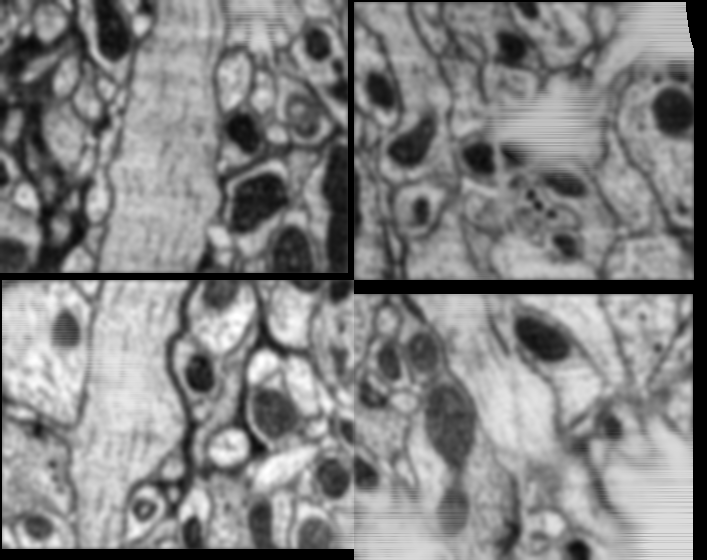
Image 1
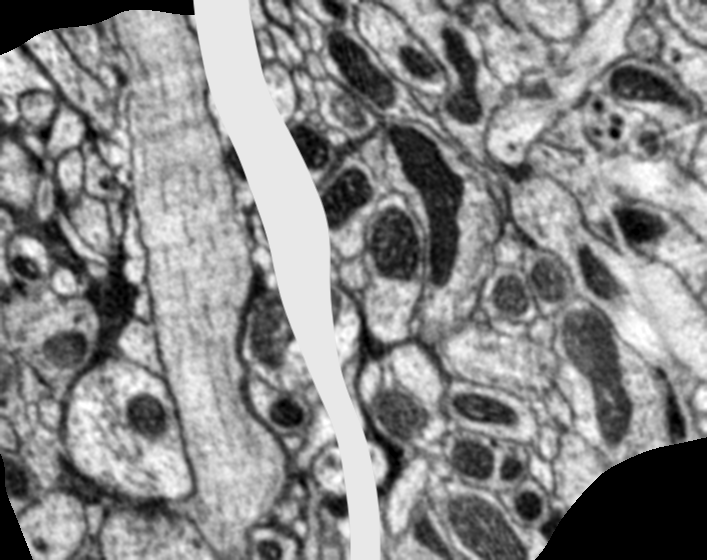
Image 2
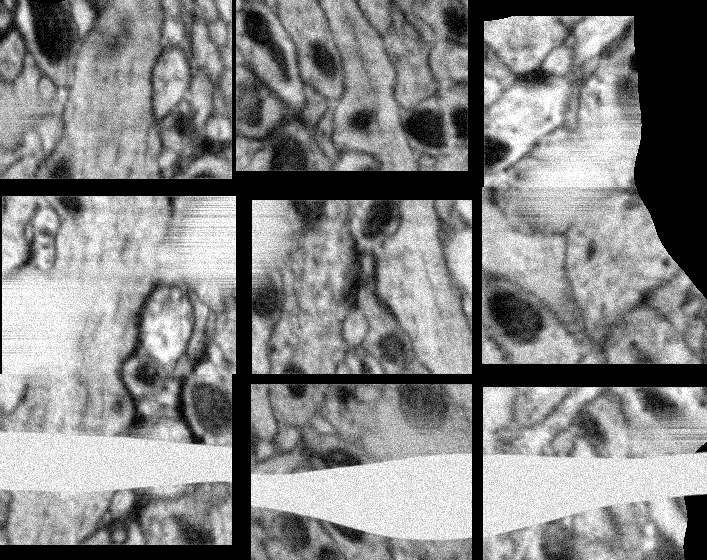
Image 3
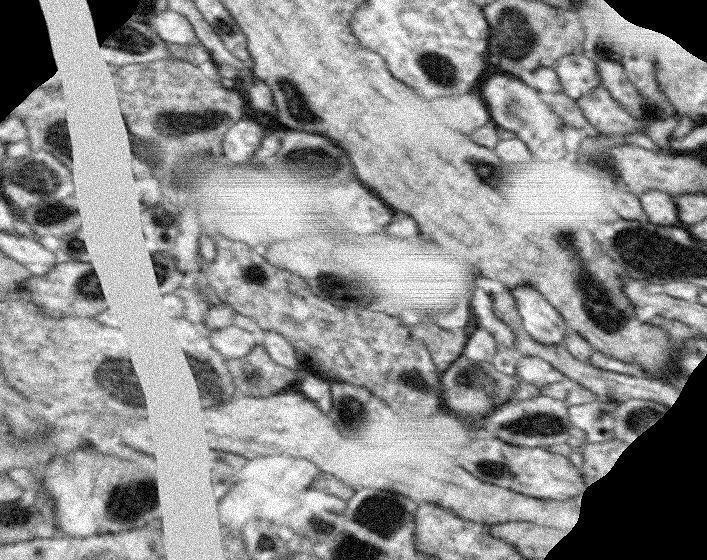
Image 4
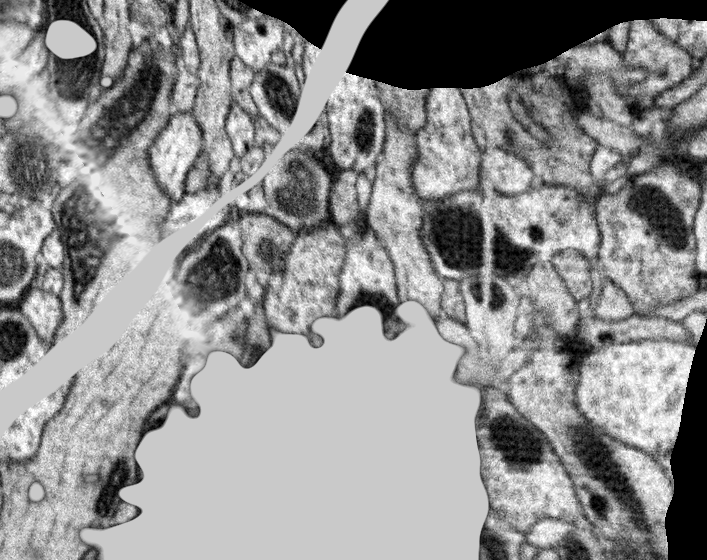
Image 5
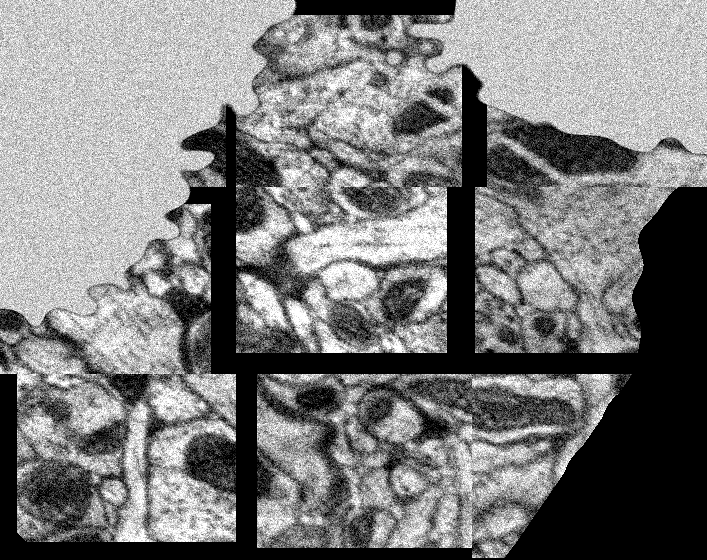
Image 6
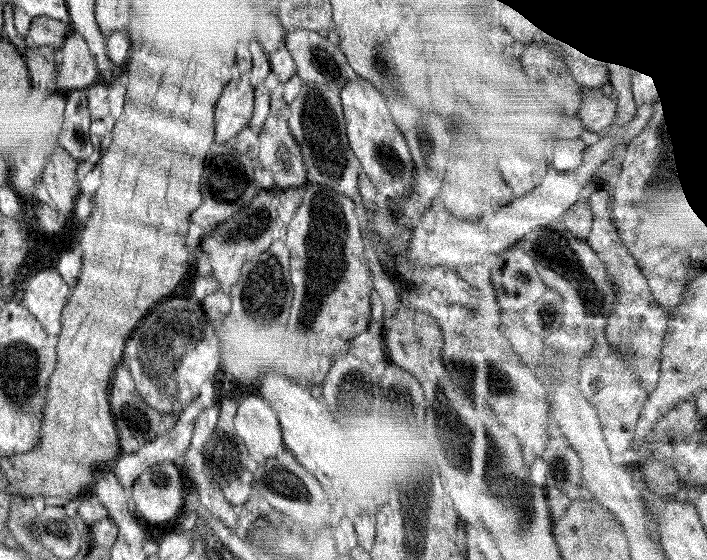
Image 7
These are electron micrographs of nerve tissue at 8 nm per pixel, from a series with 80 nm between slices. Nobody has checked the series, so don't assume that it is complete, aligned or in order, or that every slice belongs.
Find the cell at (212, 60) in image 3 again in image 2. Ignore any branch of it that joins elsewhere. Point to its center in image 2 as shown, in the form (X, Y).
(288, 53)

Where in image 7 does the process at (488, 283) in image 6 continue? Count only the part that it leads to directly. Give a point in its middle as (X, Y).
(324, 553)

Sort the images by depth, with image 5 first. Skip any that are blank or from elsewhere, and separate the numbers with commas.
5, 4, 3, 1, 2, 7, 6

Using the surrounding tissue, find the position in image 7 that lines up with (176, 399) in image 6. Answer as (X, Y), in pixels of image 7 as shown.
(50, 307)

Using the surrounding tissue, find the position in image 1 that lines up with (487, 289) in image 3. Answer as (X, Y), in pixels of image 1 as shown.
(519, 318)

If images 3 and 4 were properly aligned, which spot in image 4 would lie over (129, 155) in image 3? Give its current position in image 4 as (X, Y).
(509, 255)

